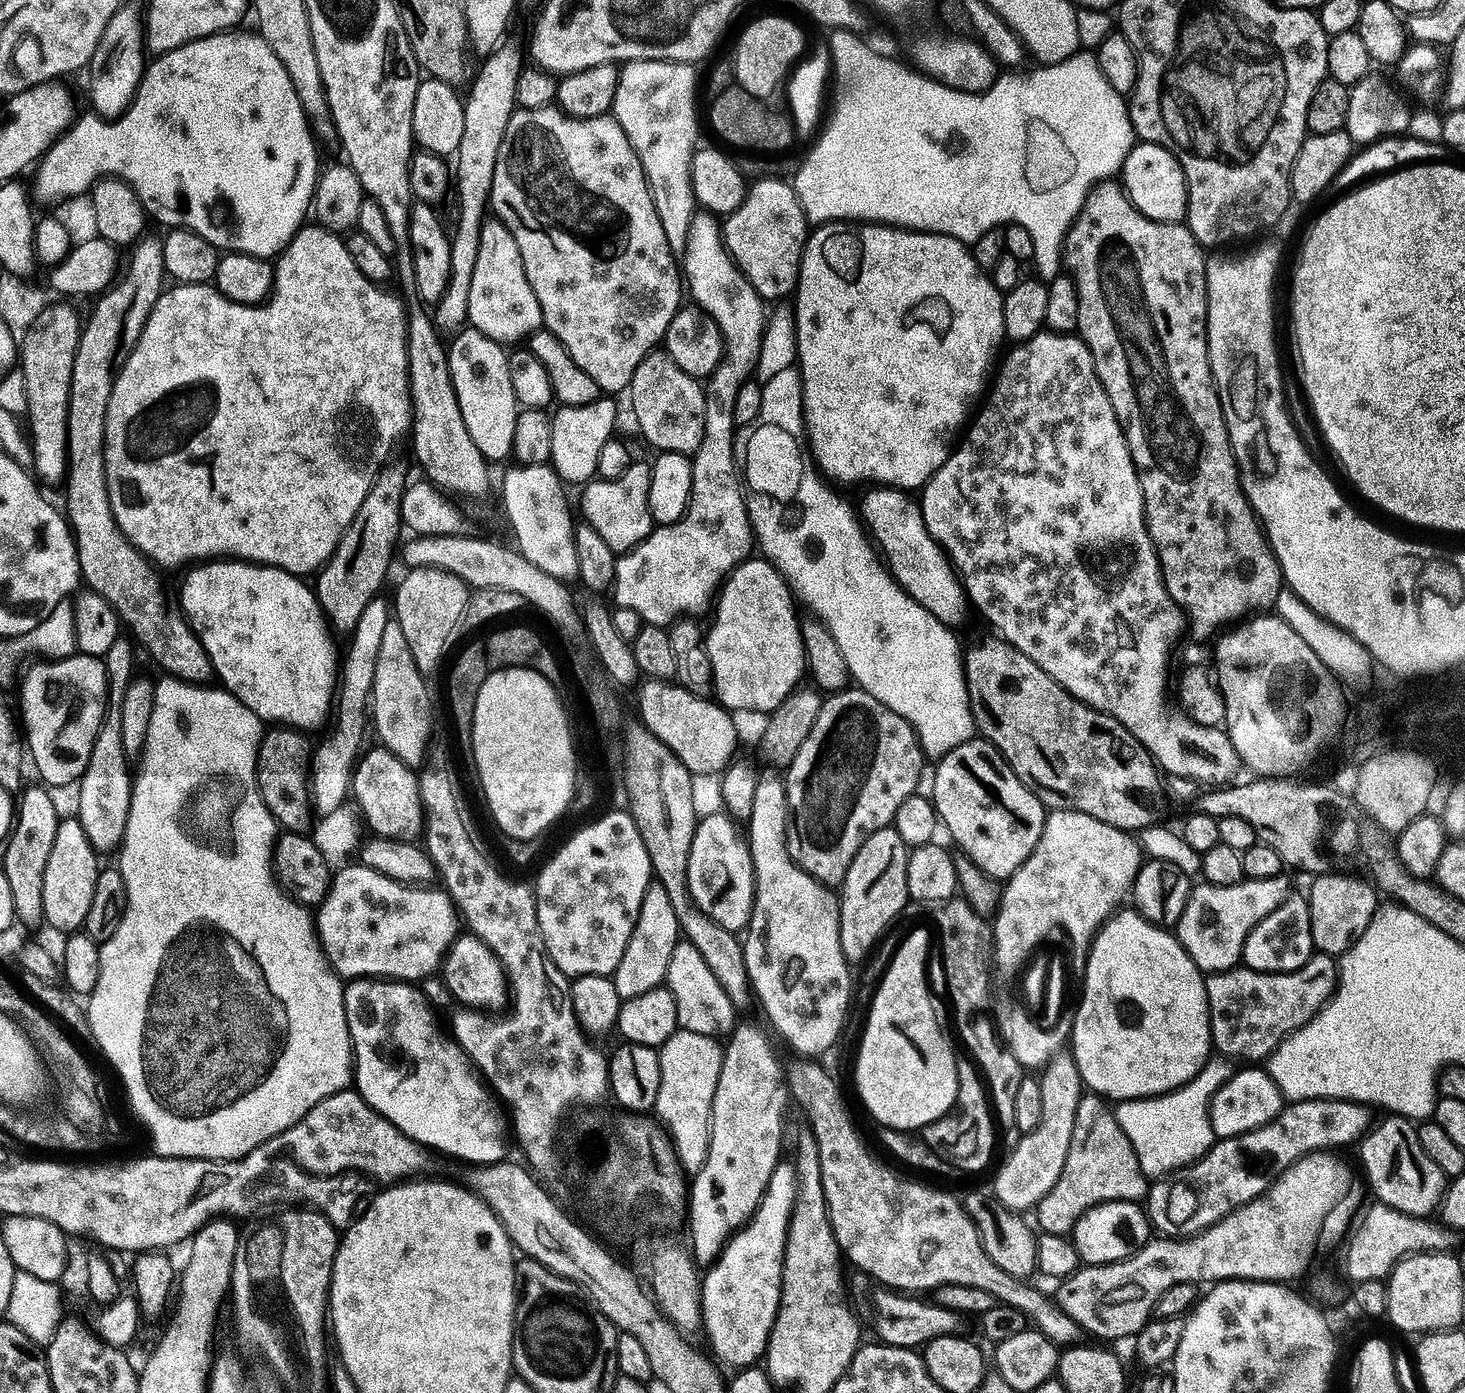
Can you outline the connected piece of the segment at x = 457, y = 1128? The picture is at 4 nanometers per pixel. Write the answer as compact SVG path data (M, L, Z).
M353 980L344 989L342 1009L348 1019L349 1034L352 1036L354 1049L354 1088L375 1112L382 1114L382 1118L386 1118L394 1126L398 1126L398 1130L402 1130L402 1134L406 1134L414 1142L418 1142L433 1153L439 1154L441 1152L444 1156L453 1156L454 1159L461 1160L464 1166L503 1164L509 1159L510 1124L506 1119L505 1113L504 1116L500 1113L501 1105L498 1103L497 1097L490 1091L489 1085L482 1079L479 1071L461 1050L455 1039L445 1029L445 1033L440 1029L440 1020L436 1017L439 1016L437 1009L432 1007L430 1001L424 997L423 991L415 983L389 982L386 980Z

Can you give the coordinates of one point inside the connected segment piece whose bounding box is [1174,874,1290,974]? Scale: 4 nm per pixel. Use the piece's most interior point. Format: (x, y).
(1213, 929)

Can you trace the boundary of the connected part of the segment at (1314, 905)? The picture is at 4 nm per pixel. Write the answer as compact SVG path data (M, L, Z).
M1335 874L1317 875L1311 882L1312 892L1307 893L1310 906L1310 926L1312 927L1311 947L1325 956L1343 957L1366 934L1374 912L1366 906L1365 898L1358 894L1358 884L1352 876L1334 876Z

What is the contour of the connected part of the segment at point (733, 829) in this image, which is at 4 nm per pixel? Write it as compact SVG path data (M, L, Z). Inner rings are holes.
M708 816L695 825L692 833L688 889L692 900L726 931L740 934L752 922L756 906L756 867L745 833L731 816Z

